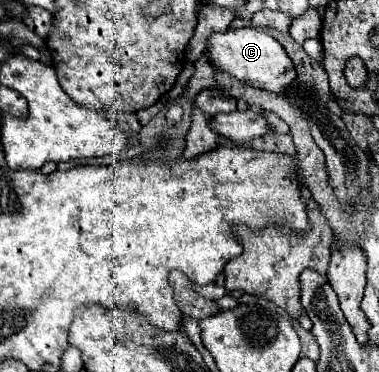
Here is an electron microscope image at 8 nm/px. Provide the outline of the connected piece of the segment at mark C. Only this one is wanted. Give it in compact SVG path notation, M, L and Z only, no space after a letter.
M261 28L215 32L207 40L207 54L213 66L219 66L223 72L229 72L233 78L275 94L287 92L297 78L297 70L291 58L287 56L285 48L269 32Z

